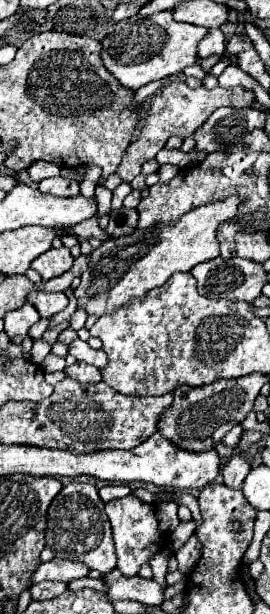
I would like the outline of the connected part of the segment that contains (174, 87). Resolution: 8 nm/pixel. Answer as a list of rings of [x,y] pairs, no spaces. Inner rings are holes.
[[[174,79],[170,81],[168,85],[164,85],[160,89],[158,95],[152,97],[150,101],[150,107],[146,109],[146,115],[144,115],[144,121],[142,121],[142,131],[140,135],[128,145],[124,157],[122,157],[122,163],[120,167],[116,169],[116,175],[130,183],[138,173],[140,173],[140,167],[144,161],[148,159],[154,159],[156,153],[166,145],[166,141],[176,135],[180,139],[186,139],[190,137],[204,121],[206,117],[216,111],[218,107],[248,107],[250,103],[254,101],[254,95],[242,87],[234,87],[234,89],[222,89],[222,87],[216,87],[216,89],[206,89],[206,87],[196,87],[196,89],[190,89],[182,79]]]

